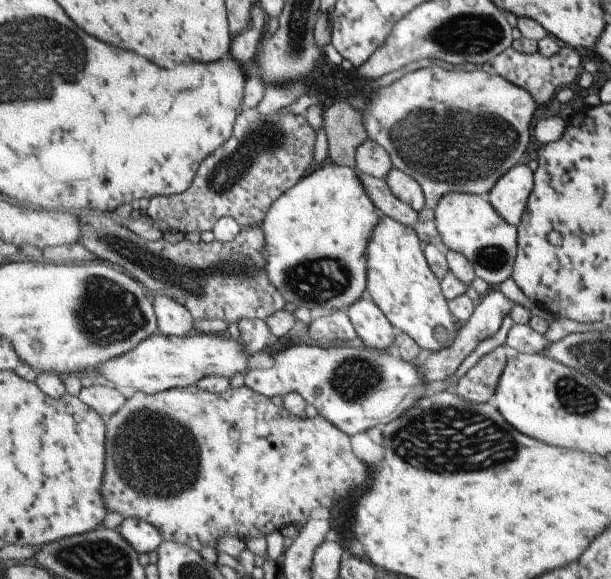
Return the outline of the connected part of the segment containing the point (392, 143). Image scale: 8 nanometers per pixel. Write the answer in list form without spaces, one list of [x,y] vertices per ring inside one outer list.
[[[431,65],[428,68],[419,68],[414,72],[405,74],[397,81],[393,82],[390,86],[378,89],[373,92],[368,104],[368,109],[362,113],[366,128],[368,129],[370,139],[375,140],[379,145],[382,145],[391,156],[394,167],[403,170],[411,177],[414,177],[424,189],[427,205],[426,207],[434,210],[437,204],[440,203],[440,199],[443,195],[450,193],[468,193],[487,195],[492,191],[497,181],[501,179],[510,169],[513,169],[516,165],[521,163],[529,143],[531,143],[531,123],[533,123],[533,117],[539,109],[539,104],[532,93],[529,93],[526,89],[520,88],[512,81],[506,80],[505,77],[501,77],[497,72],[494,75],[486,73],[479,69],[473,71],[461,71],[455,69],[445,69],[445,67],[439,67],[439,65]]]

